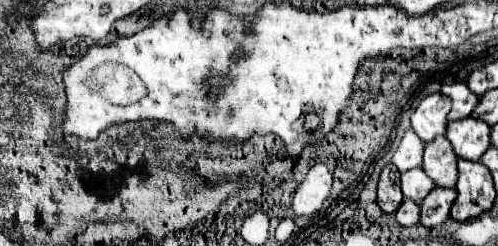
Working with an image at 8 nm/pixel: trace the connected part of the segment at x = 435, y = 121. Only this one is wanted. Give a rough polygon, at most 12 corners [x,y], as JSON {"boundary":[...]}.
{"boundary":[[428,95],[412,113],[412,129],[428,143],[446,133],[448,97]]}

